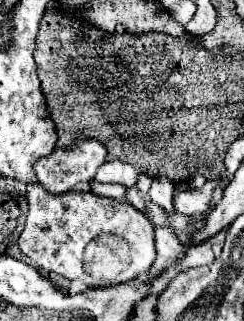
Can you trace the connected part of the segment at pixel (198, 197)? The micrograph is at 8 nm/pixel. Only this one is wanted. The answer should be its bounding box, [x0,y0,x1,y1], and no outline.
[173,181,220,216]

